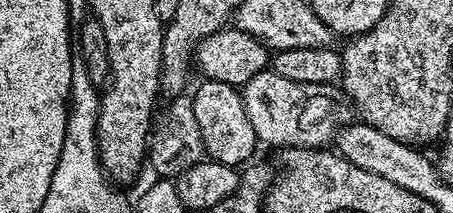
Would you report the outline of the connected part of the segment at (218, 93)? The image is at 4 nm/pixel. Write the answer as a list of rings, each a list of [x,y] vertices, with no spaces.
[[[203,79],[201,83],[192,92],[192,99],[205,155],[233,168],[245,165],[253,157],[250,155],[254,147],[259,147],[260,141],[256,138],[256,130],[252,130],[252,122],[248,122],[248,110],[244,110],[241,91],[235,85],[215,80]]]

